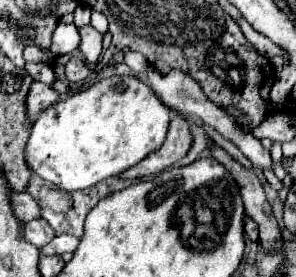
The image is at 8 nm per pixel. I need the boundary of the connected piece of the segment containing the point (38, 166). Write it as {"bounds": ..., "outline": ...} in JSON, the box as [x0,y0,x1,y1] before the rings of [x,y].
{"bounds":[24,76,168,190],"outline":[[[110,76],[46,108],[30,130],[24,160],[32,172],[60,190],[84,190],[100,180],[118,176],[160,148],[168,122],[168,108],[142,80]]]}

